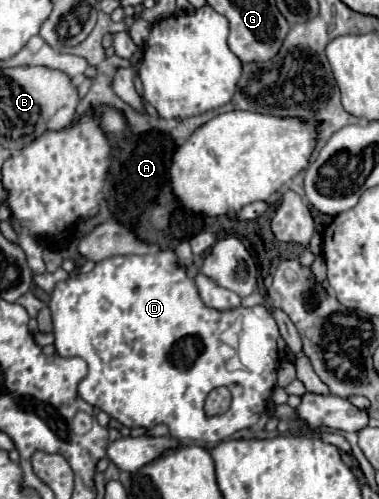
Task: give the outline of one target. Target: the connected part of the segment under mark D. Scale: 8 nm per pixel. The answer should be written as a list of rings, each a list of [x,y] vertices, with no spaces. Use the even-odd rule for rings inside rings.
[[[157,251],[151,255],[119,255],[103,259],[89,273],[73,275],[59,281],[51,293],[49,301],[53,317],[55,349],[61,357],[81,357],[89,371],[79,383],[79,395],[93,407],[109,413],[113,419],[129,429],[153,427],[165,423],[169,433],[177,441],[201,441],[203,445],[215,445],[235,431],[247,429],[257,423],[259,415],[265,411],[269,393],[277,382],[279,357],[277,333],[263,333],[265,353],[255,359],[255,369],[231,371],[227,363],[237,355],[237,349],[221,341],[221,335],[239,319],[245,311],[243,307],[231,311],[215,311],[203,305],[195,281],[187,277],[185,269],[179,265],[173,251]],[[215,387],[229,387],[233,403],[223,415],[207,415],[203,405],[207,395]]]

